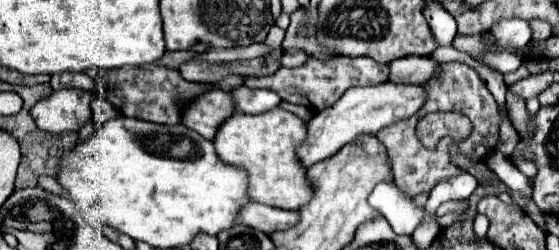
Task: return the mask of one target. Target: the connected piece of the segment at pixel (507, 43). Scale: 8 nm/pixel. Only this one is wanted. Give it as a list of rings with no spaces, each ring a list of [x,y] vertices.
[[[524,19],[496,23],[496,27],[488,29],[488,35],[492,35],[492,47],[500,47],[500,51],[518,51],[532,41],[532,31]]]

